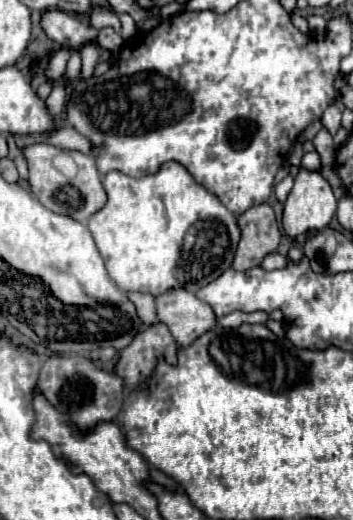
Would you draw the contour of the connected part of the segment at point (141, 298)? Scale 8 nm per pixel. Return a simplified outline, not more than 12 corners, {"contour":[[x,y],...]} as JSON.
{"contour":[[127,292],[143,324],[155,324],[153,296]]}

